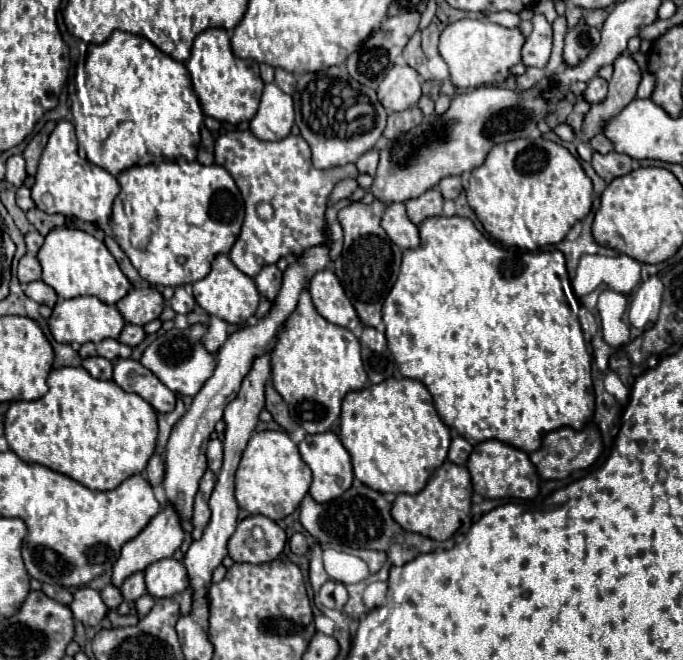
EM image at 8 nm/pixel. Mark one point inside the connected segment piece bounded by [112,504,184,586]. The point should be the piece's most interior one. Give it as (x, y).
(163, 535)

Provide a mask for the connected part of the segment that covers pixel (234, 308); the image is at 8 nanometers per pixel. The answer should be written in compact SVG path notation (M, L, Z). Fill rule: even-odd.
M218 254L214 258L212 270L206 278L194 282L194 298L196 298L198 306L202 310L206 310L210 316L218 316L230 324L246 324L256 314L256 308L260 302L260 294L258 294L254 278L240 272L232 264L232 260L224 254Z

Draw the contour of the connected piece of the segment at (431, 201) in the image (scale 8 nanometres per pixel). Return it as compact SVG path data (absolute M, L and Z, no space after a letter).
M432 188L432 190L424 192L422 196L418 196L416 200L406 202L408 218L414 224L420 224L422 220L426 220L430 216L442 216L442 204L444 204L444 198L442 198L440 190Z

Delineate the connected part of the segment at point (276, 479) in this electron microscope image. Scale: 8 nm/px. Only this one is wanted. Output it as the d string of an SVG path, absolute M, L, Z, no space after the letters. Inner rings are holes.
M264 430L252 434L236 470L236 500L240 508L248 510L250 514L262 514L272 520L280 520L300 506L300 500L308 494L310 484L312 470L300 458L298 446L286 432Z

